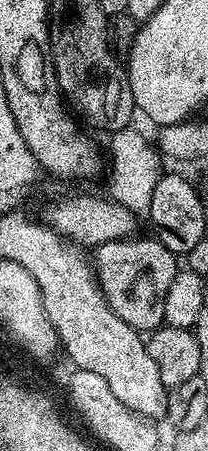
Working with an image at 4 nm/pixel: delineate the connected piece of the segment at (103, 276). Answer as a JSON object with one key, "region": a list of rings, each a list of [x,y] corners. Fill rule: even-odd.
{"region":[[[131,236],[128,238],[117,238],[114,242],[100,244],[92,254],[92,269],[97,281],[98,288],[107,306],[120,320],[124,320],[133,330],[139,332],[153,332],[163,325],[162,301],[168,292],[169,285],[180,271],[179,259],[168,248],[164,248],[158,243],[158,239],[153,236],[138,238]]]}

